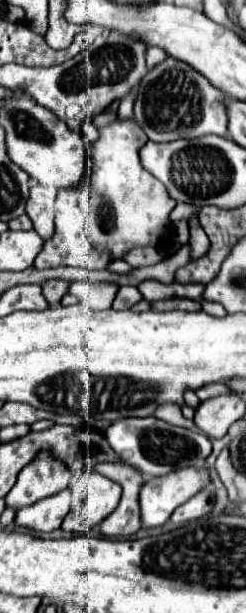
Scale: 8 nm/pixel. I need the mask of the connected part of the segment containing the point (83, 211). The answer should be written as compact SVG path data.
M115 121L109 127L99 131L99 141L89 147L89 173L85 175L85 183L77 189L61 189L55 201L55 233L49 241L45 241L43 251L35 259L37 269L47 267L85 267L85 269L105 269L109 261L121 259L131 247L161 247L169 235L169 213L177 205L175 199L169 197L165 185L157 181L149 171L143 169L139 151L147 143L141 127L135 127L135 121Z

